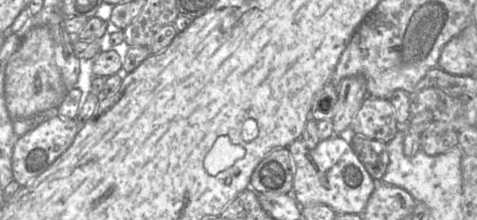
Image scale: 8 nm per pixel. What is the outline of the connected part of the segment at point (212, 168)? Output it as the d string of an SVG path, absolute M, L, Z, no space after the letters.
M226 135L219 136L204 159L204 168L212 176L231 167L245 155L241 145L234 144Z

